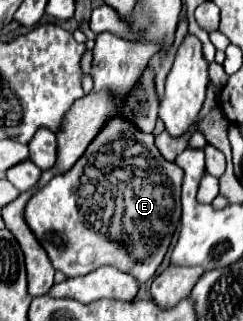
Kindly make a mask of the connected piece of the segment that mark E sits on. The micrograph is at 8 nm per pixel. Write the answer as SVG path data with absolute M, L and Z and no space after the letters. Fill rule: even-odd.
M112 115L76 165L70 171L56 175L30 197L24 217L40 245L46 249L54 269L62 271L66 277L86 275L96 267L112 265L134 275L138 283L144 283L156 273L180 223L182 177L182 169L160 155L152 133L140 133L126 117Z

